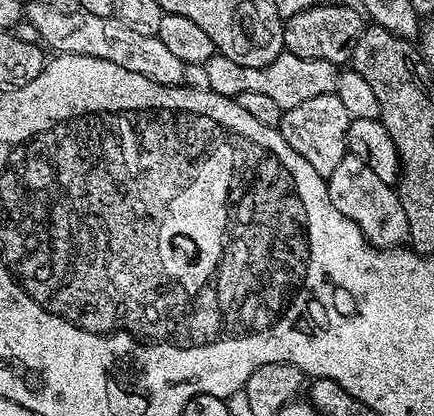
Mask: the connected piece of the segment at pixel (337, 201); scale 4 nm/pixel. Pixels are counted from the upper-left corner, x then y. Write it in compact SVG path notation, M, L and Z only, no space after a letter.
M346 153L343 161L339 161L339 169L327 176L327 182L331 205L335 205L343 217L355 221L373 246L388 249L402 246L408 240L407 215L403 213L401 199L390 184L379 181L379 177L371 173L362 156Z

